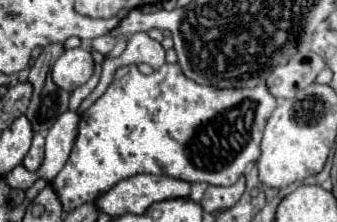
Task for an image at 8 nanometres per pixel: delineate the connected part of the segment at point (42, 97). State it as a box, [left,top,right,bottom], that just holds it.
[25,43,69,133]

